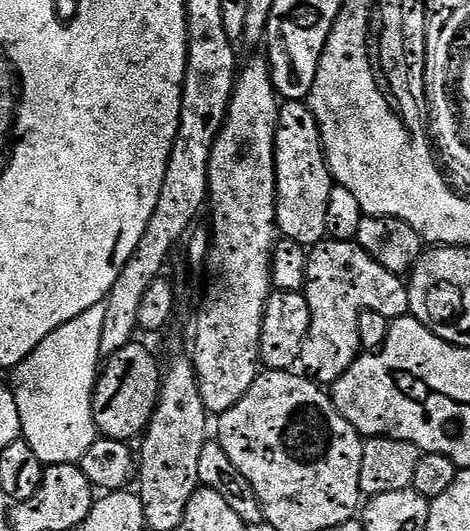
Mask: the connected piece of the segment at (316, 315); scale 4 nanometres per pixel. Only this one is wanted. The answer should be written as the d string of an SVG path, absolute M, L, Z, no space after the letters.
M327 238L309 249L306 262L304 295L310 307L308 352L318 359L319 381L333 382L345 374L360 355L363 339L358 319L366 309L385 310L390 314L410 312L407 285L389 272L370 252L350 238Z

